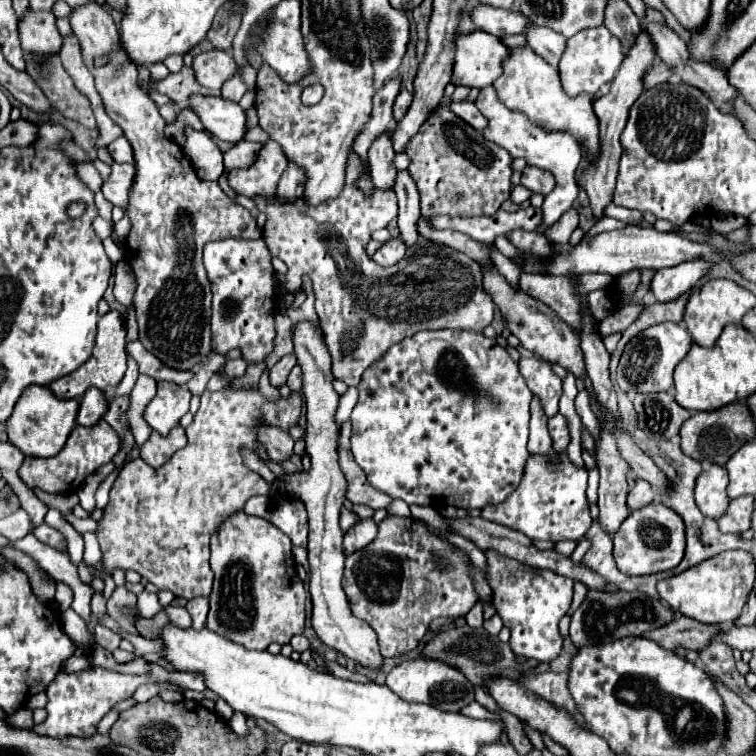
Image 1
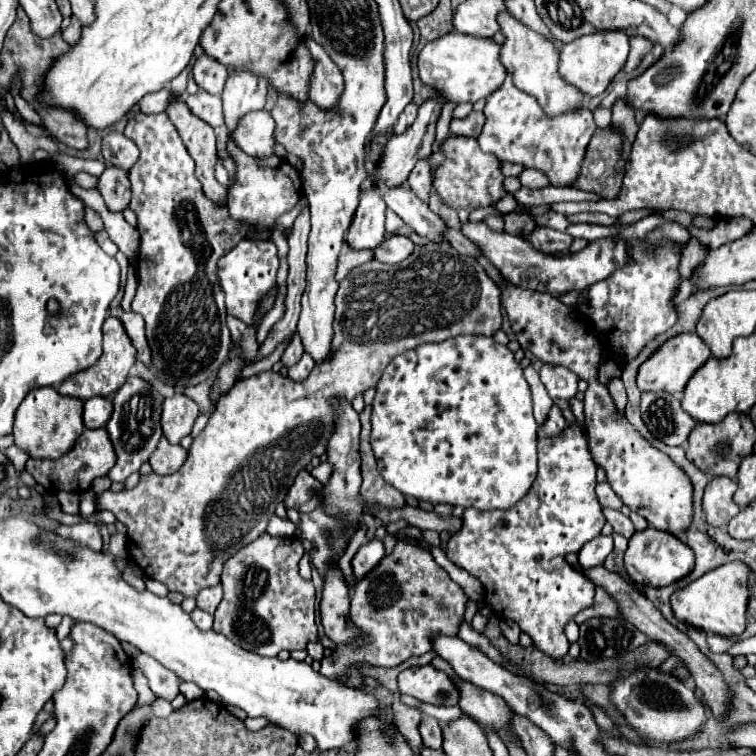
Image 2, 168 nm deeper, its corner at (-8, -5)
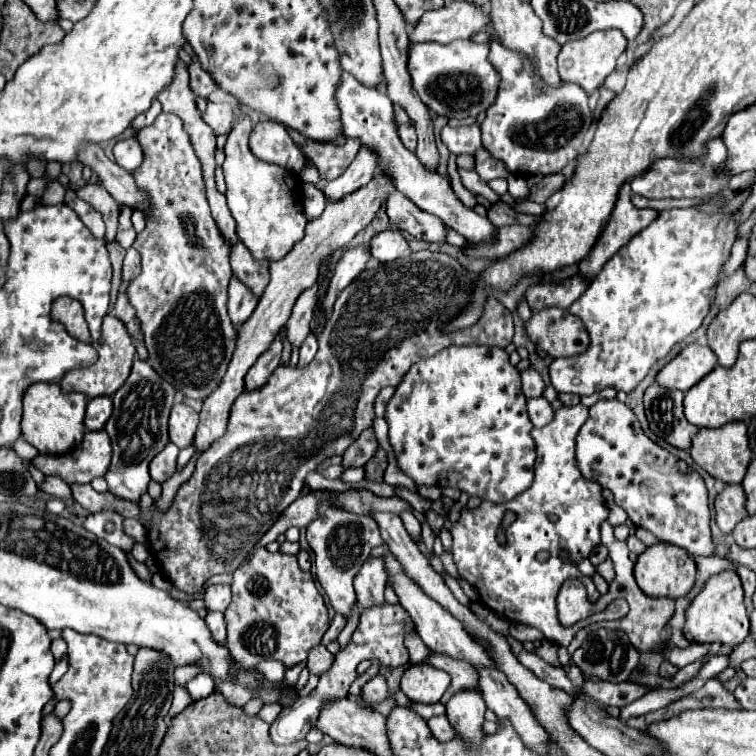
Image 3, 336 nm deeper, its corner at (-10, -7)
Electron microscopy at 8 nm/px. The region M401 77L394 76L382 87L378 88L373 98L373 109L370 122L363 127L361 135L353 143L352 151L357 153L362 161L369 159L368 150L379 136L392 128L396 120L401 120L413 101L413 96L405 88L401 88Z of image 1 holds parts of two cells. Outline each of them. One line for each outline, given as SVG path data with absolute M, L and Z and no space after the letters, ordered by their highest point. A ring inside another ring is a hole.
M394 76L382 87L378 88L373 98L373 109L370 122L363 127L361 135L353 143L352 151L357 153L362 161L367 162L369 159L368 150L376 142L379 136L383 135L387 129L392 128L394 121L393 104L398 90L400 90L401 77Z
M401 88L398 90L397 96L395 97L393 104L393 117L394 121L401 120L405 113L409 109L409 105L413 101L413 96L407 91L405 88Z

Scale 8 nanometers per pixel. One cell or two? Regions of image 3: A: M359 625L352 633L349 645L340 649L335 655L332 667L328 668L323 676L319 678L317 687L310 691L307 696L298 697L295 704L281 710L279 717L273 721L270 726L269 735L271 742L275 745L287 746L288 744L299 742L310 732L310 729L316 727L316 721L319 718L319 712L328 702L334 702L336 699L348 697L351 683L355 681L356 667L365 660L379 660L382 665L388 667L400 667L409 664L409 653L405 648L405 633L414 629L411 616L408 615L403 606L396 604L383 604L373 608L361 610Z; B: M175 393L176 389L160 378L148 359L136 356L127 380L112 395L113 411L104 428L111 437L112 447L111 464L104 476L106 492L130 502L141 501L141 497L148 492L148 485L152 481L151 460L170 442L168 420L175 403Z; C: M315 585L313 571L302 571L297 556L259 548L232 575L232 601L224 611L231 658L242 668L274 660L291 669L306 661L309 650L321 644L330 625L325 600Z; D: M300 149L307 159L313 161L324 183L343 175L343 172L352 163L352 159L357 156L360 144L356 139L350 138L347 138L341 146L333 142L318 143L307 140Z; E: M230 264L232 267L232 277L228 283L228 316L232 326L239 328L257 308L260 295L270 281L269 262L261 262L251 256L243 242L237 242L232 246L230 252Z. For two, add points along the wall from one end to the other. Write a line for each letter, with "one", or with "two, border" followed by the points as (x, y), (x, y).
A: one
B: one
C: one
D: one
E: two, border (232, 274), (254, 294), (259, 296)

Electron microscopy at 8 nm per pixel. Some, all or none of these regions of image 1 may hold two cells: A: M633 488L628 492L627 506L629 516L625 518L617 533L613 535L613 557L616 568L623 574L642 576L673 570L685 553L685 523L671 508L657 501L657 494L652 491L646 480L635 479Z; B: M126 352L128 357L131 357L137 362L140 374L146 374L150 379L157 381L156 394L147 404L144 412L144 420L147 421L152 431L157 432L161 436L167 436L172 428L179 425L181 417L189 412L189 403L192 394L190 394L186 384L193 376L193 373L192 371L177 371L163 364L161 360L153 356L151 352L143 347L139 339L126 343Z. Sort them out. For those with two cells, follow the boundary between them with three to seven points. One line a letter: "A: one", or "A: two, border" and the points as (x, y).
A: two, border (656, 500), (642, 507), (629, 513)
B: two, border (157, 383), (166, 380), (185, 387)

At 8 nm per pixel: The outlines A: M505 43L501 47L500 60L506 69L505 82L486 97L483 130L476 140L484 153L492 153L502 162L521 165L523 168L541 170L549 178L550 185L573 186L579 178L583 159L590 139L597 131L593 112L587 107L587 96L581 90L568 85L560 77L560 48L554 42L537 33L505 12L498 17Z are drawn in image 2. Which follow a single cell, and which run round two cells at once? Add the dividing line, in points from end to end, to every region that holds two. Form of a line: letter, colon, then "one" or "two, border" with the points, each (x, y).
A: two, border (507, 75), (520, 90), (530, 94), (549, 116), (586, 107)

